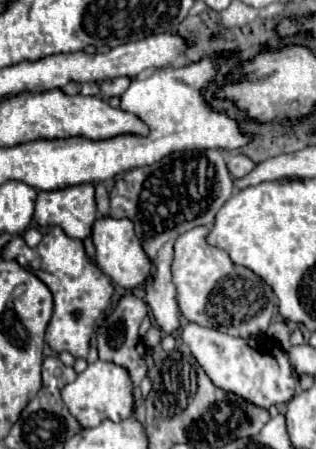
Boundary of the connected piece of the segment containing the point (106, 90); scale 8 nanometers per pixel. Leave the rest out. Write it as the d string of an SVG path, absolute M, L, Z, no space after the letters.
M113 78L113 80L103 80L99 84L99 94L101 98L111 98L111 96L121 96L129 88L131 80L129 78Z

